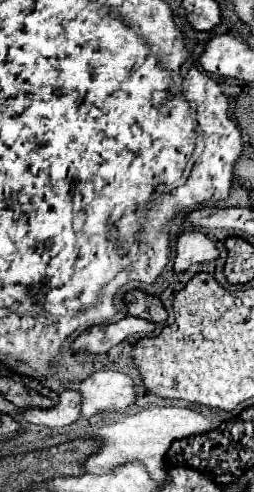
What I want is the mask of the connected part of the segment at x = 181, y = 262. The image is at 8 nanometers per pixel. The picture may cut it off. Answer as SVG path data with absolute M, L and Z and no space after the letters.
M188 228L176 236L176 258L174 272L184 272L190 264L210 262L218 258L218 250L212 240L196 228Z

